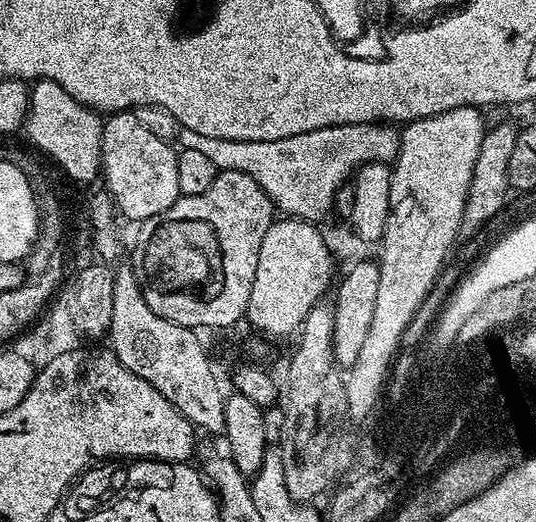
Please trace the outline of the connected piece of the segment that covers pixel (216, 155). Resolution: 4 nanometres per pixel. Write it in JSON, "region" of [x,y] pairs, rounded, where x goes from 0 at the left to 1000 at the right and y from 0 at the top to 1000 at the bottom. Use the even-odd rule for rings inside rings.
{"region":[[[651,236],[632,243],[606,243],[595,251],[552,255],[552,262],[530,262],[522,270],[425,270],[410,262],[381,262],[373,255],[334,249],[330,272],[340,282],[373,285],[403,316],[409,328],[463,331],[500,370],[513,398],[528,414],[558,421],[595,423],[627,397],[627,375],[642,352],[683,312],[726,314],[743,297],[744,253],[728,239],[703,236]]]}

